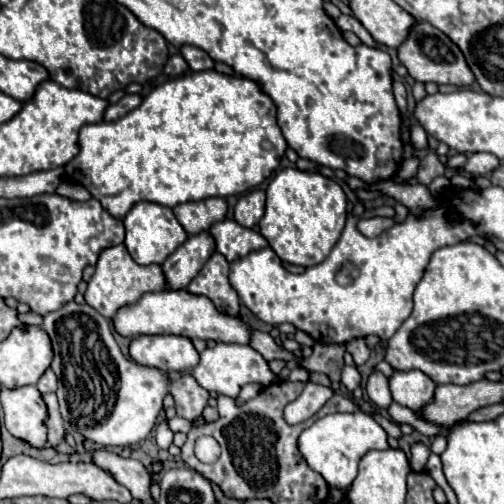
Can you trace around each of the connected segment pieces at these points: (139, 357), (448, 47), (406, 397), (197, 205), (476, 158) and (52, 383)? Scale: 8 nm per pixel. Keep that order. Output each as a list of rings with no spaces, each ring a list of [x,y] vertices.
[[[138,336],[130,344],[130,356],[134,362],[150,368],[158,368],[160,372],[188,372],[200,362],[200,354],[194,348],[192,340],[186,336]]]
[[[416,22],[416,26],[410,30],[404,44],[398,48],[398,58],[406,66],[408,74],[422,82],[434,82],[434,84],[454,84],[454,86],[470,86],[476,82],[474,72],[468,68],[462,50],[438,28],[434,28],[428,22]]]
[[[420,370],[394,372],[394,376],[390,378],[392,398],[410,410],[420,410],[432,404],[434,390],[436,390],[436,382]]]
[[[206,198],[200,202],[186,202],[186,204],[174,206],[174,216],[182,224],[182,228],[192,236],[224,220],[226,210],[228,206],[224,198]]]
[[[478,152],[478,154],[468,156],[468,162],[466,162],[464,170],[472,176],[486,176],[492,170],[496,170],[498,166],[500,166],[500,160],[496,160],[496,156],[488,156],[484,152]]]
[[[50,368],[42,374],[42,378],[38,380],[38,390],[42,392],[42,394],[48,394],[48,392],[56,392],[58,388],[58,378]]]

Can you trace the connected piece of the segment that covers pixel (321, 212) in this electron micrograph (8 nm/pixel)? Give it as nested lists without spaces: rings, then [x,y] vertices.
[[[284,168],[266,188],[266,212],[258,228],[282,262],[314,266],[328,258],[332,246],[340,238],[346,216],[346,196],[336,182],[320,174]]]

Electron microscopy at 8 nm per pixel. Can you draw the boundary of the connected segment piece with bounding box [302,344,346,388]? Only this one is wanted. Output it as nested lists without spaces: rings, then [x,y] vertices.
[[[318,344],[318,348],[314,348],[314,352],[310,352],[310,356],[302,360],[302,366],[328,374],[336,388],[340,382],[340,370],[344,366],[344,352],[346,348],[342,344]]]

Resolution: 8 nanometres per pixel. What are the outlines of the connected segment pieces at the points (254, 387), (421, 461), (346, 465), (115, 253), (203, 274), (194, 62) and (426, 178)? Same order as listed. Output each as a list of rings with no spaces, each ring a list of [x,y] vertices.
[[[246,384],[246,386],[240,390],[240,394],[236,396],[236,404],[238,404],[238,406],[242,406],[242,404],[244,404],[244,402],[248,402],[250,398],[254,398],[260,390],[262,390],[262,386],[260,386],[260,384]]]
[[[422,443],[413,445],[411,447],[411,468],[416,471],[424,470],[430,453],[430,449]]]
[[[366,412],[356,414],[328,414],[306,428],[298,438],[298,448],[306,458],[308,466],[316,470],[330,486],[346,488],[358,472],[360,460],[370,450],[388,450],[388,434],[384,428]]]
[[[118,244],[118,246],[106,248],[100,254],[100,260],[96,264],[96,272],[88,282],[88,290],[84,292],[84,298],[86,298],[86,304],[92,306],[94,310],[98,310],[104,318],[112,318],[118,308],[122,308],[126,304],[134,304],[146,292],[164,290],[164,284],[166,284],[166,280],[164,280],[162,268],[158,264],[140,266],[130,258],[126,246]]]
[[[214,252],[208,262],[202,266],[198,276],[186,288],[190,294],[206,296],[212,300],[218,312],[238,318],[240,316],[240,300],[236,290],[228,282],[228,262],[224,256]]]
[[[186,44],[186,46],[180,48],[180,54],[190,64],[190,68],[196,70],[196,72],[200,72],[200,70],[212,70],[214,68],[214,60],[204,50],[200,50],[196,46],[188,46]]]
[[[430,152],[426,158],[422,158],[422,162],[420,162],[420,170],[418,170],[418,184],[424,184],[424,186],[428,186],[436,176],[442,176],[444,174],[444,166],[442,166],[442,162],[438,160],[438,156],[436,156],[436,152]]]

